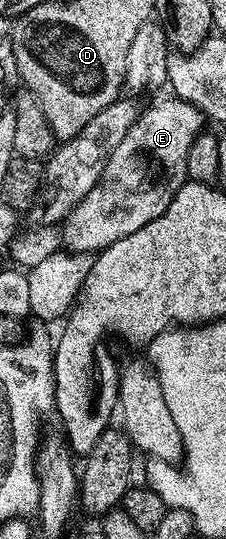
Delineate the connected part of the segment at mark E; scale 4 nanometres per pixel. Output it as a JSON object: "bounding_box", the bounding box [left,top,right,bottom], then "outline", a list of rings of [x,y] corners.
{"bounding_box":[61,97,205,253],"outline":[[[168,97],[169,99],[163,99],[157,102],[155,105],[151,106],[148,110],[142,110],[139,114],[138,119],[136,119],[135,123],[133,123],[131,129],[127,131],[125,134],[125,138],[113,149],[108,157],[108,161],[106,161],[106,165],[103,169],[103,173],[91,191],[87,193],[85,198],[77,204],[77,206],[70,212],[69,216],[65,219],[63,223],[63,228],[61,231],[61,239],[62,242],[66,245],[66,248],[70,252],[74,253],[99,253],[104,249],[107,249],[113,243],[117,241],[117,239],[123,239],[127,235],[131,235],[133,231],[137,231],[137,229],[141,229],[145,225],[145,223],[149,223],[151,220],[155,218],[159,218],[165,211],[165,208],[168,207],[169,203],[173,199],[173,195],[177,193],[177,191],[183,186],[184,182],[187,180],[187,161],[188,161],[188,153],[189,148],[192,147],[193,139],[196,138],[197,134],[204,130],[205,118],[202,112],[195,105],[189,104],[189,102],[185,100],[181,100],[176,97]]]}

